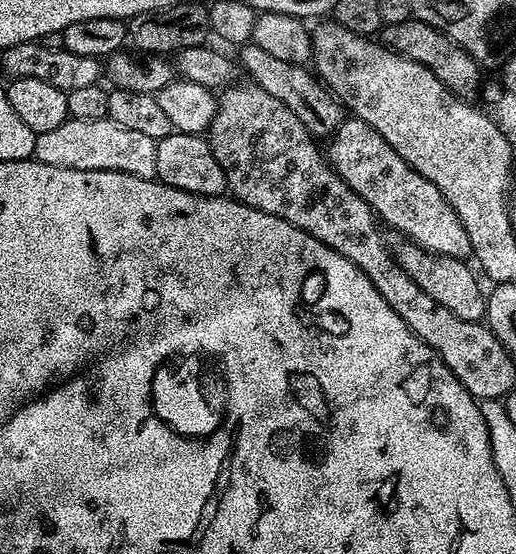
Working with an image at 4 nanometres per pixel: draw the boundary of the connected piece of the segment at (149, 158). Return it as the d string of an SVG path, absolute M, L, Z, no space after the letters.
M70 117L59 124L59 128L51 128L51 132L37 135L33 158L43 164L55 164L55 168L127 172L131 176L156 179L156 147L156 138L140 134L131 128L123 128L109 117L103 120L79 120Z

